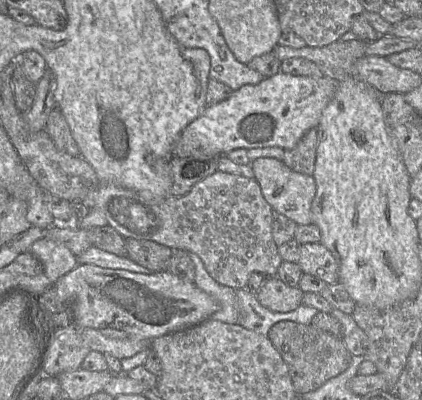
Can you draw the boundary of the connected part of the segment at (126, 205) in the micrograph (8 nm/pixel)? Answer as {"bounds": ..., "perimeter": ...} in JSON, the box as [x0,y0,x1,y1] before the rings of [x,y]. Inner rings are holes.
{"bounds":[82,170,283,290],"perimeter":[[[217,170],[195,184],[186,195],[169,196],[165,199],[154,199],[114,184],[100,183],[87,194],[82,200],[82,204],[90,210],[99,207],[105,214],[108,225],[125,239],[150,240],[166,245],[172,250],[197,254],[213,279],[235,290],[245,289],[249,276],[253,272],[275,276],[283,262],[272,236],[273,209],[264,199],[255,178],[246,178]]]}

